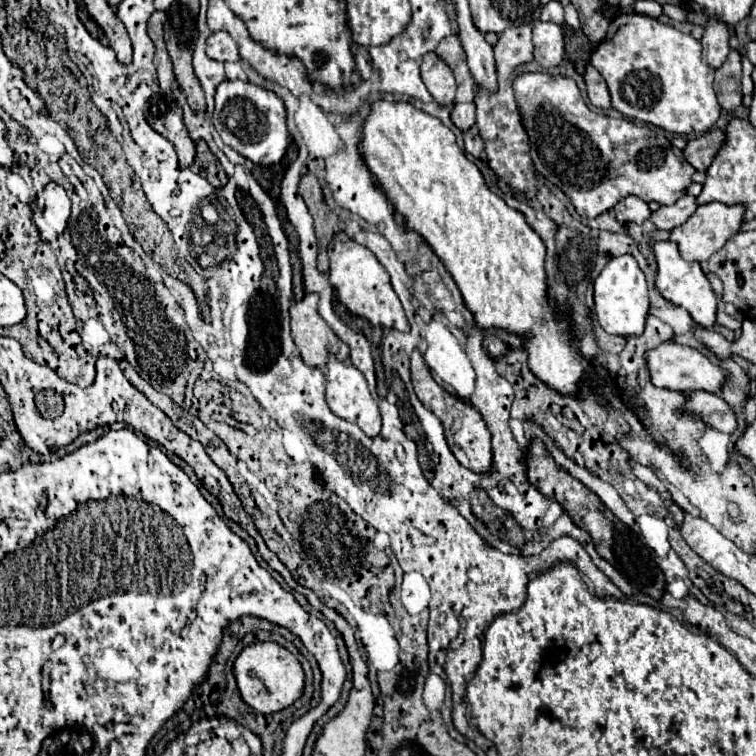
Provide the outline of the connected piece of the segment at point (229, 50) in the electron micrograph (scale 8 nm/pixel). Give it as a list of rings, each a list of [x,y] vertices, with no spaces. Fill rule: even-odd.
[[[217,31],[207,39],[207,57],[215,61],[237,61],[237,47],[225,31]]]

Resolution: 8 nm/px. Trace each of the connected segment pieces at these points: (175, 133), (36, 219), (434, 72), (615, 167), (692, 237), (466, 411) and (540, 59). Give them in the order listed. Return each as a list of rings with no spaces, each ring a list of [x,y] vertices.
[[[159,93],[149,99],[145,107],[145,119],[159,135],[163,135],[175,145],[179,157],[179,169],[191,167],[195,159],[195,143],[187,135],[181,107],[169,95]]]
[[[47,183],[33,201],[33,225],[39,229],[41,241],[49,243],[65,231],[69,221],[71,201],[65,189],[57,183]]]
[[[427,53],[423,57],[421,79],[423,79],[427,91],[431,93],[431,97],[439,105],[451,105],[455,101],[457,83],[453,79],[453,73],[435,53]]]
[[[525,73],[515,77],[513,89],[523,113],[537,173],[557,185],[581,217],[593,219],[627,195],[661,205],[671,205],[685,195],[695,169],[677,147],[667,145],[663,133],[625,117],[607,117],[591,111],[571,77]]]
[[[707,203],[707,205],[699,205],[695,215],[691,215],[691,219],[687,219],[687,223],[675,227],[671,231],[671,237],[669,241],[675,241],[679,251],[681,251],[681,257],[687,259],[687,261],[699,261],[699,263],[705,263],[715,251],[719,251],[727,239],[731,239],[741,223],[743,223],[743,205],[723,205],[723,203]]]
[[[415,349],[413,355],[411,355],[411,379],[413,379],[413,387],[415,387],[415,393],[417,397],[421,399],[421,403],[431,409],[435,413],[435,417],[441,421],[443,429],[445,429],[445,437],[447,437],[447,443],[449,443],[449,449],[451,453],[457,457],[457,461],[475,471],[475,473],[487,473],[487,471],[493,471],[493,453],[491,453],[491,435],[479,415],[479,411],[471,405],[467,405],[465,401],[461,401],[459,397],[453,397],[449,395],[441,385],[435,383],[435,379],[431,377],[431,371],[429,367],[425,365],[421,353]]]
[[[537,21],[533,25],[533,45],[535,45],[535,61],[541,67],[555,67],[561,63],[565,55],[563,31],[557,23]]]

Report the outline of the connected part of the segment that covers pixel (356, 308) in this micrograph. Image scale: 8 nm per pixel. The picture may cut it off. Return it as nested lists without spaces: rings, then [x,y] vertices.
[[[337,233],[331,243],[329,243],[329,261],[331,261],[331,271],[329,279],[333,289],[337,291],[339,301],[353,313],[363,319],[367,319],[373,327],[387,327],[387,329],[397,329],[397,331],[409,331],[407,317],[403,313],[401,301],[395,295],[389,275],[383,269],[383,265],[367,251],[367,247],[355,243],[349,239],[345,233]]]

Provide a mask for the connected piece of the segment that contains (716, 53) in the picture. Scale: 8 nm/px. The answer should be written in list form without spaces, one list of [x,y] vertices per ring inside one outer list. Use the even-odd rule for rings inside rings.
[[[707,17],[707,25],[705,25],[705,35],[701,39],[703,45],[703,63],[707,63],[713,69],[719,69],[723,65],[723,61],[727,59],[729,53],[729,35],[731,35],[731,27],[727,27],[721,19],[715,17]]]

